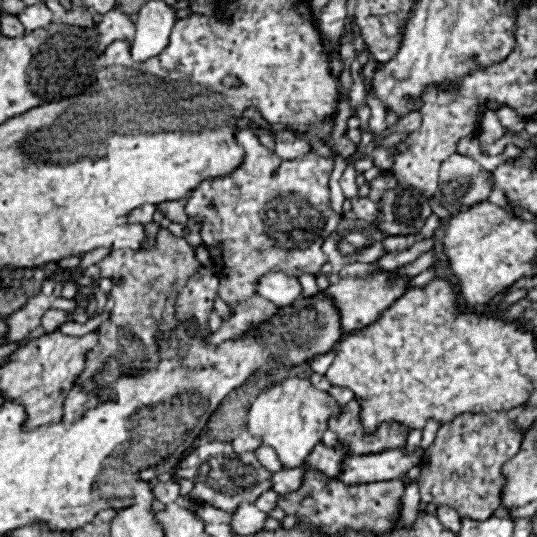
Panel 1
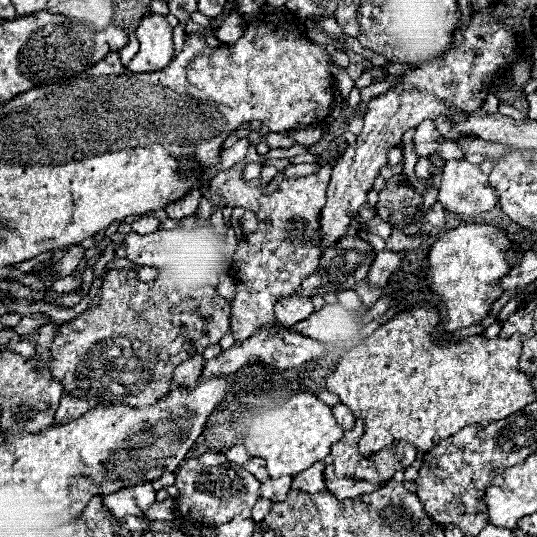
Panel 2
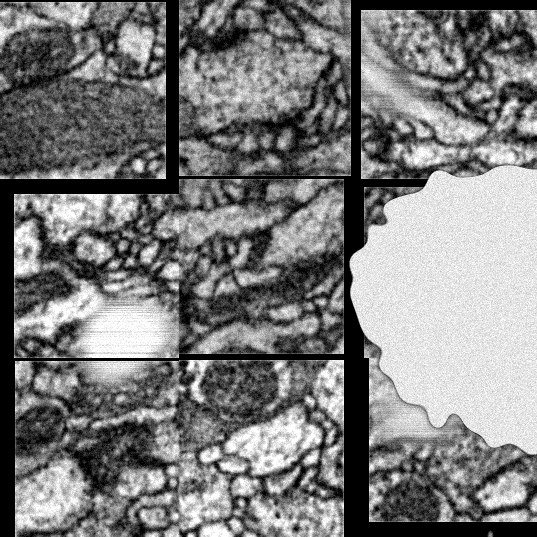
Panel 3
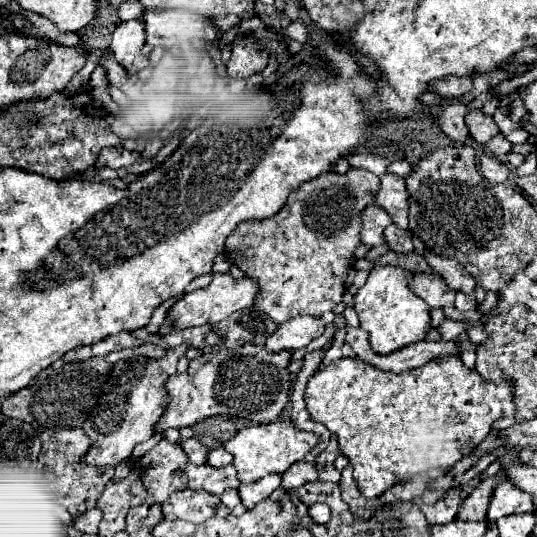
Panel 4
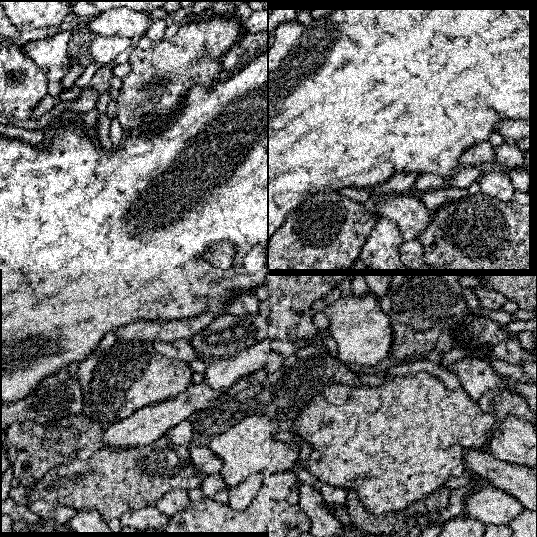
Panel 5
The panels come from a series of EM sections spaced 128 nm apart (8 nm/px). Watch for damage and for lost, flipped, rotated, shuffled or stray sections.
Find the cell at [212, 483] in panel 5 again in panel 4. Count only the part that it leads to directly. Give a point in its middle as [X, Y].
[231, 497]

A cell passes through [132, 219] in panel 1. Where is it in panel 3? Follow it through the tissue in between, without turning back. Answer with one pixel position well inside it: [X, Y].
[172, 224]

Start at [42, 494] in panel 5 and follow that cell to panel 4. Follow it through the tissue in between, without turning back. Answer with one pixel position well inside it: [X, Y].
[167, 469]

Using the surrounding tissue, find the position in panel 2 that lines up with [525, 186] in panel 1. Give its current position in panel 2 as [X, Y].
[527, 198]

